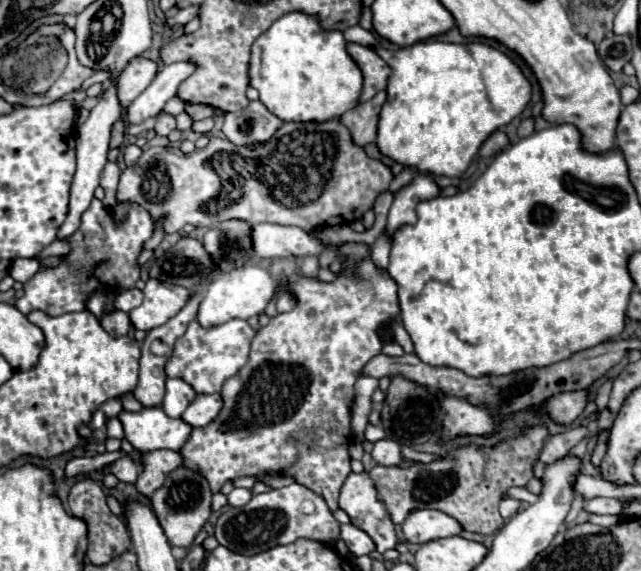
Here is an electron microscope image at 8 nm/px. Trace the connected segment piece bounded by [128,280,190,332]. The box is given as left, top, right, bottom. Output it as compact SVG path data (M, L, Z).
M148 280L144 288L144 302L134 308L128 316L136 330L152 330L172 316L176 316L186 304L186 296L190 296L190 290L178 288L178 286L166 286L160 280Z

